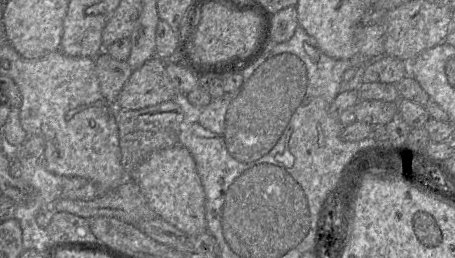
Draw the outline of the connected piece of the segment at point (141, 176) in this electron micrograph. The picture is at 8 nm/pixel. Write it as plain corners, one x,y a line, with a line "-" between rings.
177,144
154,152
132,172
131,179
140,187
150,208
158,217
187,236
207,232
206,195
195,160
187,148

